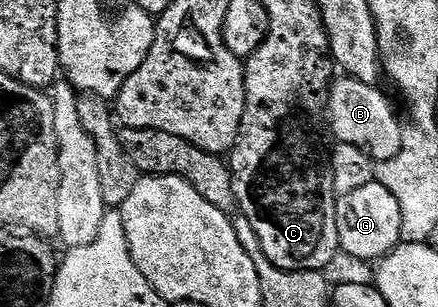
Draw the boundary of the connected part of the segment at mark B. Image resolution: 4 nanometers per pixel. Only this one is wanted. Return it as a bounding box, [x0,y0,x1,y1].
[327,75,401,162]

